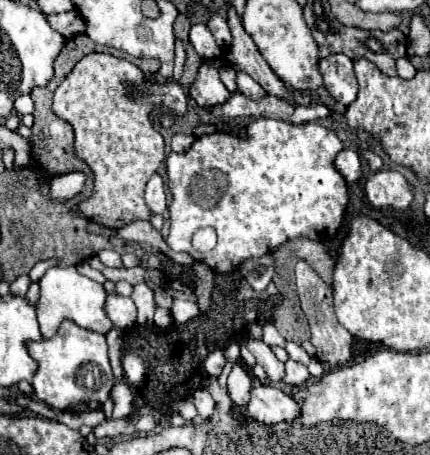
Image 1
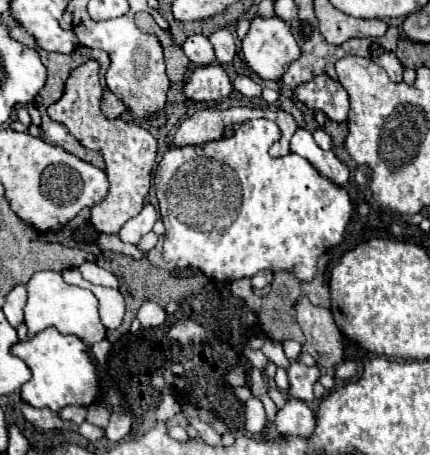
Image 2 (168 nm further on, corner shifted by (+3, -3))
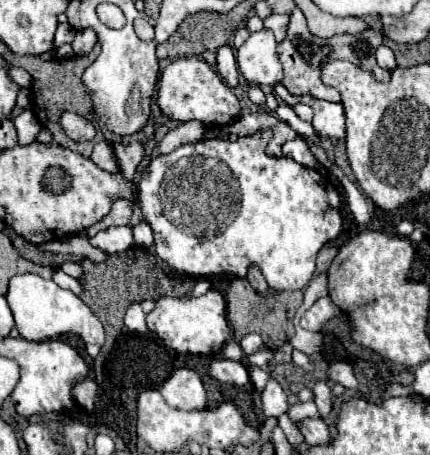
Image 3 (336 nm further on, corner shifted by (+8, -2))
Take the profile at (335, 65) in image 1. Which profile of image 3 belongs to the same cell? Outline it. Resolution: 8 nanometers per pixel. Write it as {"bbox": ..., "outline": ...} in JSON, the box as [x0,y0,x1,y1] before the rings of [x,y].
{"bbox":[274,83,344,139],"outline":[[[280,83],[274,87],[274,95],[280,97],[288,105],[296,105],[296,103],[310,105],[314,111],[312,125],[318,135],[328,135],[328,137],[338,137],[338,139],[344,137],[344,107],[340,103],[316,99],[312,95],[292,97],[292,93],[288,93],[288,89]]]}

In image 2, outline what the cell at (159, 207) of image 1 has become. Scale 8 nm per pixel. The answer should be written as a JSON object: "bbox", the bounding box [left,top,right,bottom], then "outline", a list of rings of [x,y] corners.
{"bbox":[117,204,157,244],"outline":[[[145,204],[143,210],[135,218],[131,218],[127,224],[123,224],[123,228],[119,230],[117,236],[127,244],[137,244],[141,240],[141,236],[151,232],[155,220],[157,220],[157,210],[151,204]]]}

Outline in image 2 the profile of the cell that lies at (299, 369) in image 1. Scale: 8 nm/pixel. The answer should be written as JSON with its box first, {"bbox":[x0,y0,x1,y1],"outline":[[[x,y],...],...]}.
{"bbox":[289,360,319,402],"outline":[[[301,360],[293,362],[289,366],[289,382],[291,390],[289,394],[293,398],[299,398],[303,402],[313,402],[313,384],[319,380],[319,370],[305,366]]]}

